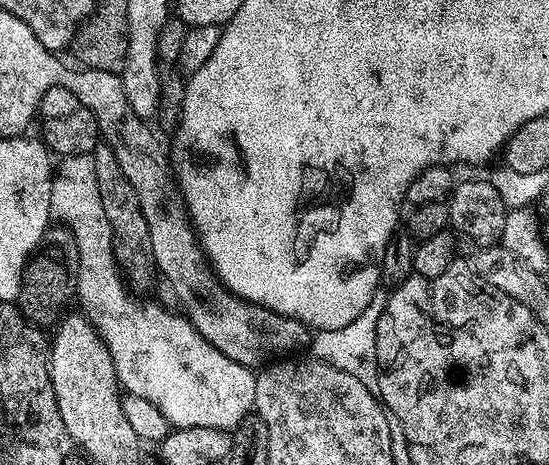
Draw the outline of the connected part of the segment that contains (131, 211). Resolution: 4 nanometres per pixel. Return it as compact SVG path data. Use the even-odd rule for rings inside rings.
M107 143L98 144L91 156L95 163L95 183L99 183L99 199L113 232L113 261L117 264L125 285L134 294L149 293L153 284L159 281L159 270L151 251L151 231L147 227L147 219L143 219L139 195L135 195L135 187L127 183L127 175L123 175L119 168L119 159L115 159Z

